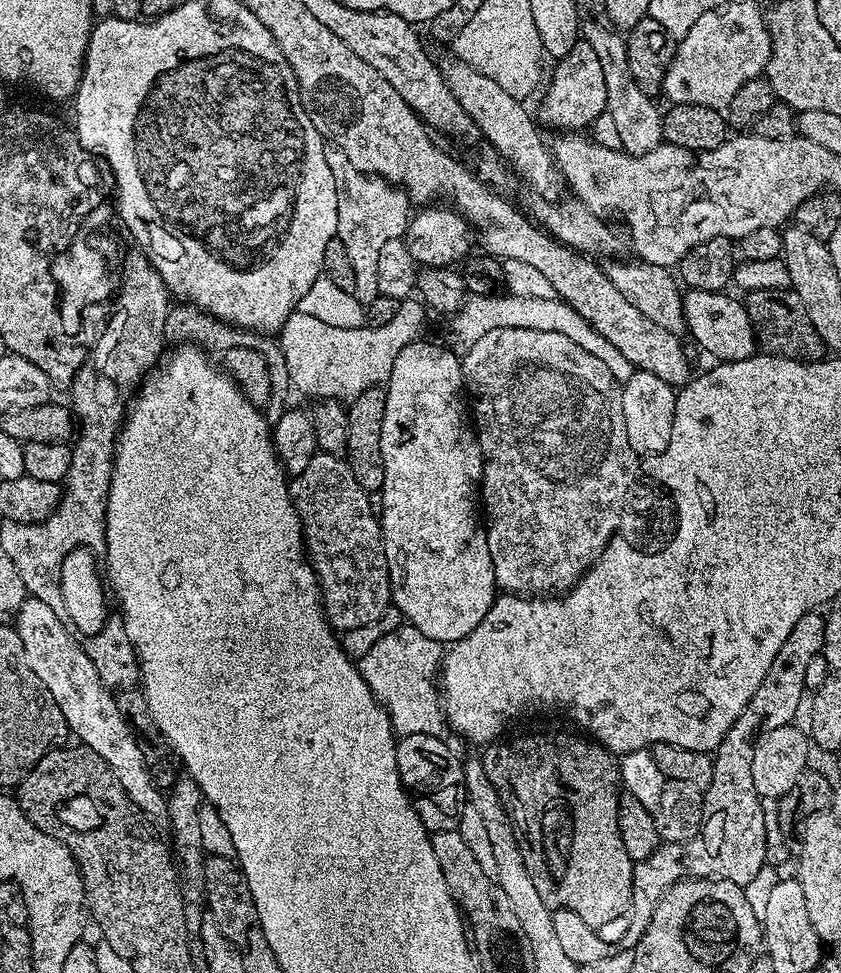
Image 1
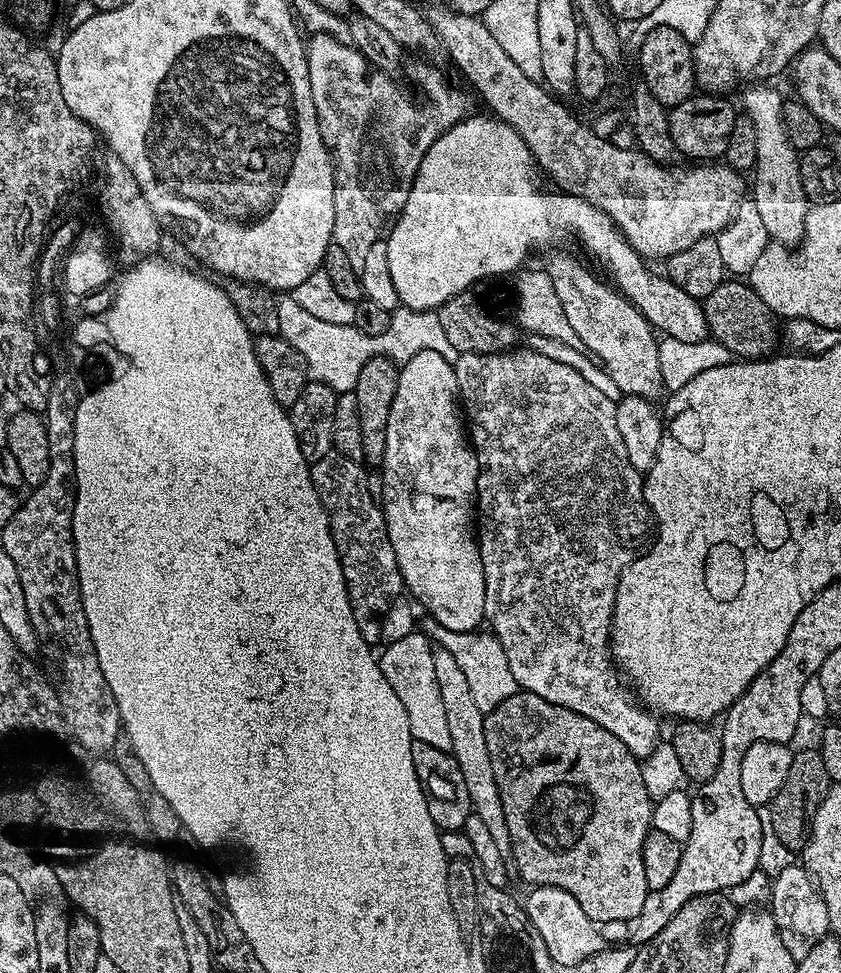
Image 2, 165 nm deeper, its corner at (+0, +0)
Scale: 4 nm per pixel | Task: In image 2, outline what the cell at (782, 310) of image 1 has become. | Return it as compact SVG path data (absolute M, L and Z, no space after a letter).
M725 278L718 290L714 290L714 294L710 294L702 303L709 337L719 342L733 357L758 360L773 351L771 348L776 344L776 336L778 340L777 317L747 283L736 278Z

